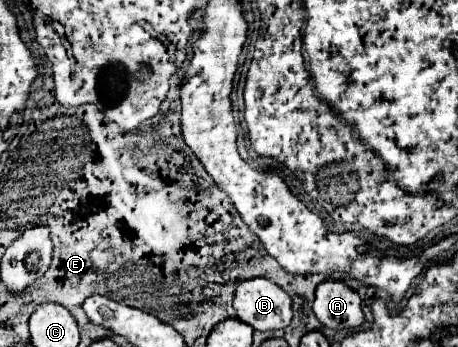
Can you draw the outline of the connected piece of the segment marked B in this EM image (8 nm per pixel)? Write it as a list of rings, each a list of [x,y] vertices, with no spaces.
[[[248,279],[234,293],[236,317],[256,331],[284,329],[292,321],[292,299],[268,279]]]

